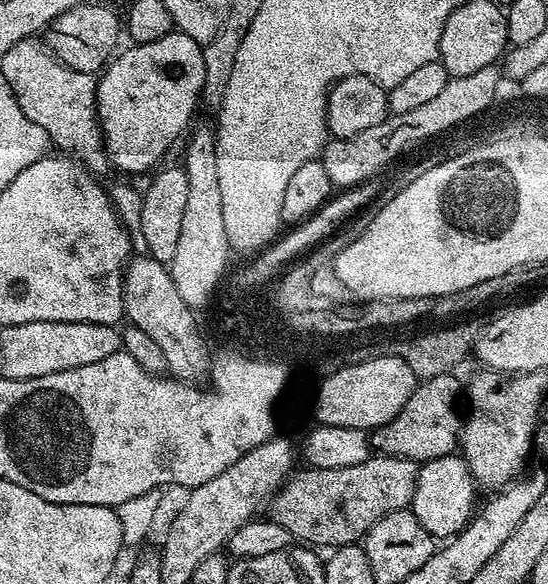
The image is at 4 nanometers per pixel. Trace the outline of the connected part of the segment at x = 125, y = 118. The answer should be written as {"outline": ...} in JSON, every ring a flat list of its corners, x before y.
{"outline":[[179,32,150,44,129,47,129,50,121,49,99,75,96,115,104,133,109,163,124,174,147,175,179,140,180,133,182,138,193,125,196,105,201,105,204,93,206,60,204,46]]}

